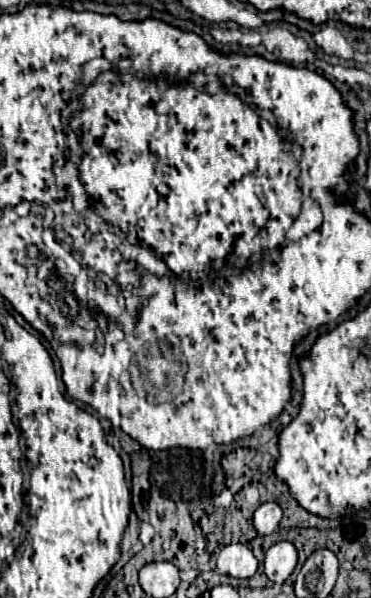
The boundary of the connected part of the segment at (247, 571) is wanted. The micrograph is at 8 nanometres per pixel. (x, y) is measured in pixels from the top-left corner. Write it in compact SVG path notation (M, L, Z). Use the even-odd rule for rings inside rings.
M229 544L217 556L217 572L237 580L247 580L257 572L257 558L243 544Z

